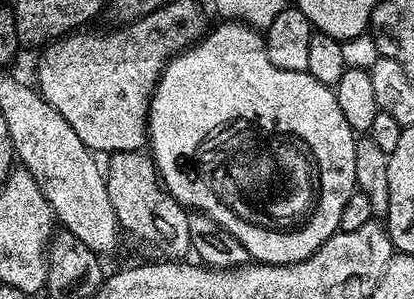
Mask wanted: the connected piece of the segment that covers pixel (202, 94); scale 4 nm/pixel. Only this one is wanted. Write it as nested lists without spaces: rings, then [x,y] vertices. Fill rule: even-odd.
[[[229,19],[223,20],[221,23],[223,25],[218,25],[215,29],[213,26],[203,36],[202,40],[194,42],[190,48],[185,49],[183,53],[178,53],[172,60],[166,62],[166,66],[162,69],[158,84],[154,86],[154,91],[150,95],[148,152],[154,158],[154,166],[158,169],[158,180],[162,182],[167,193],[171,193],[176,200],[180,200],[182,197],[182,172],[190,173],[190,169],[194,169],[194,145],[198,145],[198,137],[202,137],[202,133],[206,133],[206,129],[210,129],[210,125],[218,125],[218,121],[222,121],[222,117],[238,117],[238,113],[242,113],[242,117],[258,117],[258,121],[262,121],[262,125],[274,125],[274,129],[294,129],[294,133],[302,133],[302,137],[306,137],[306,141],[310,141],[310,145],[314,145],[314,149],[318,153],[318,165],[322,165],[322,185],[324,187],[322,188],[318,214],[315,215],[311,225],[302,233],[290,233],[287,237],[278,237],[278,233],[261,233],[258,229],[254,229],[254,225],[245,225],[243,221],[237,221],[223,205],[218,205],[218,201],[214,201],[214,197],[210,197],[210,189],[194,189],[194,197],[190,197],[190,185],[186,185],[186,207],[194,211],[201,211],[207,217],[213,217],[219,229],[225,229],[227,233],[231,233],[233,237],[240,239],[240,243],[244,243],[244,247],[255,262],[263,265],[291,265],[292,263],[300,263],[304,259],[311,257],[330,236],[339,232],[338,224],[340,223],[340,214],[344,211],[344,203],[348,203],[348,195],[356,192],[356,147],[354,146],[356,134],[352,127],[348,127],[348,119],[344,119],[344,115],[340,111],[340,103],[336,103],[336,95],[331,86],[318,82],[308,72],[284,71],[280,67],[276,67],[276,63],[272,63],[272,59],[268,59],[265,36],[255,29],[254,26],[244,25],[241,21],[231,21]]]

